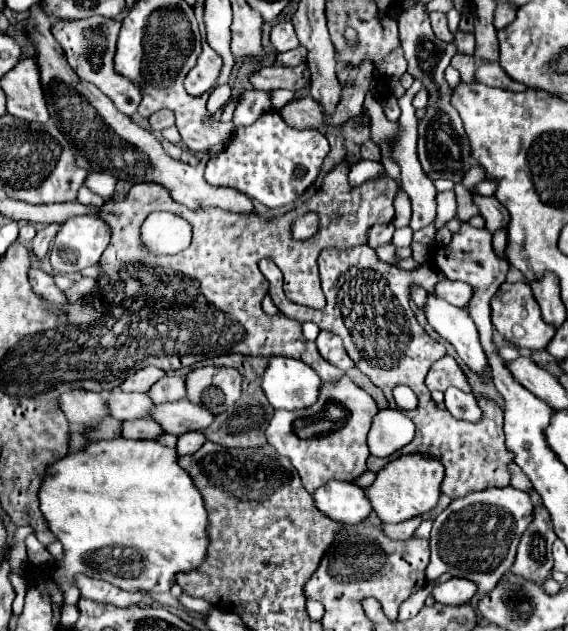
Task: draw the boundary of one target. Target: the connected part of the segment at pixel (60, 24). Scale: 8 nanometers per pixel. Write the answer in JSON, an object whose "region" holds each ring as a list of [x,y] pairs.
{"region":[[[90,16],[90,18],[82,18],[82,20],[58,18],[52,24],[52,34],[60,42],[64,54],[68,58],[68,64],[74,68],[74,72],[82,80],[86,80],[86,82],[94,84],[98,90],[102,90],[122,114],[132,116],[136,112],[142,96],[140,96],[140,90],[130,80],[122,78],[120,74],[114,74],[112,60],[114,60],[116,38],[118,38],[116,24],[122,24],[122,22],[116,18],[104,18],[104,16]]]}

